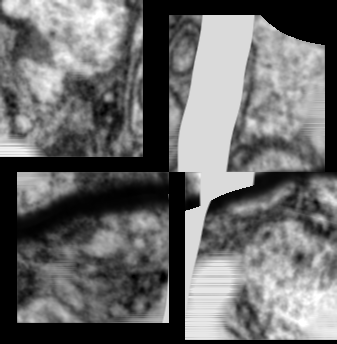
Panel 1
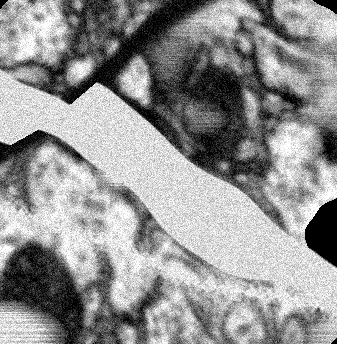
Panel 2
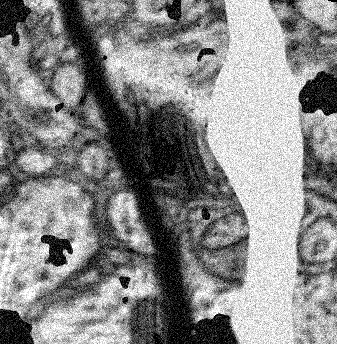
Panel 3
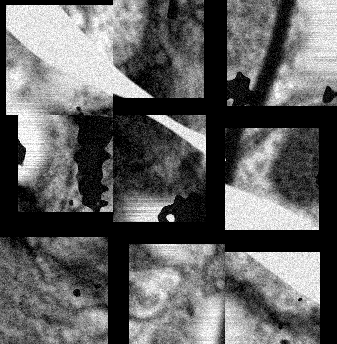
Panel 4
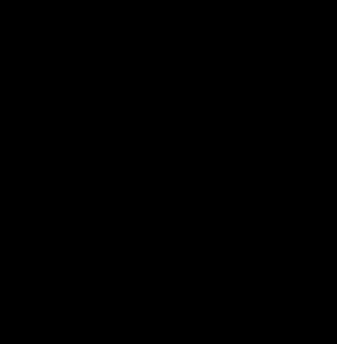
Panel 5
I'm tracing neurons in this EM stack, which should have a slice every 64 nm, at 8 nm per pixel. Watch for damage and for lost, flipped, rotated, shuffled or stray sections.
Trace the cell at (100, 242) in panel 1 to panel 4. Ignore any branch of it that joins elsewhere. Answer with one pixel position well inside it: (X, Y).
(96, 322)

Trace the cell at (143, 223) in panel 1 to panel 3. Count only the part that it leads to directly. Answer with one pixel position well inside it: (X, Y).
(91, 162)

